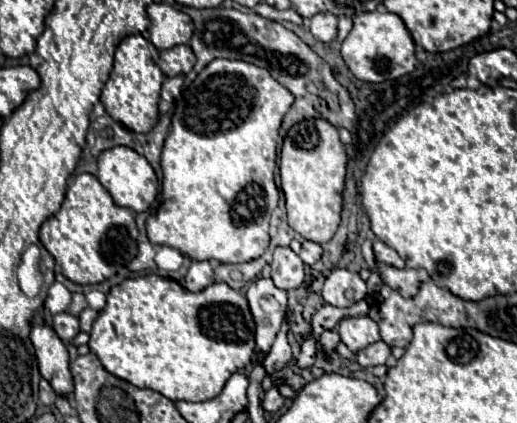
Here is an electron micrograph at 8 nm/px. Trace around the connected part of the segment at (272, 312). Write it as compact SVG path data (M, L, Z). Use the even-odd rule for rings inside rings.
M256 279L246 291L250 311L256 321L256 345L260 359L270 351L286 313L286 291L278 289L272 279Z

